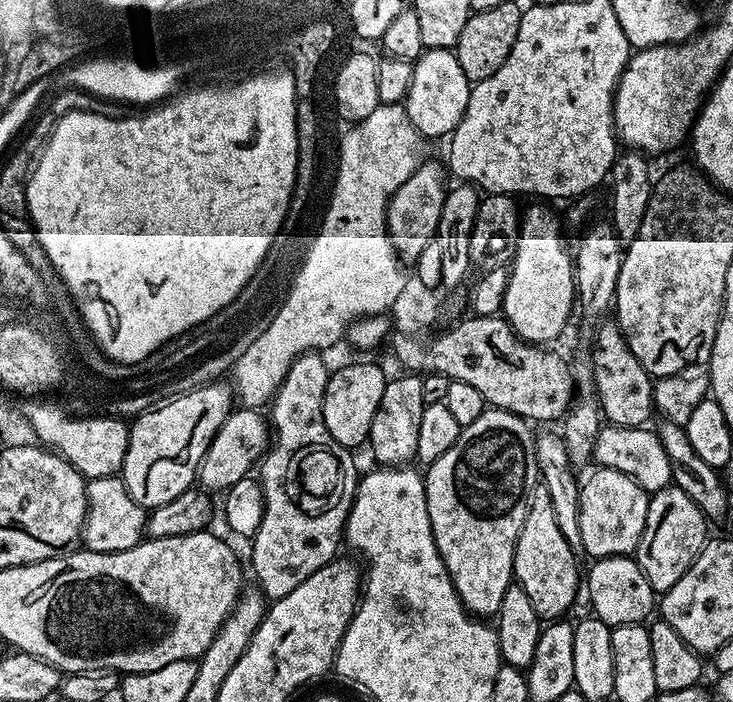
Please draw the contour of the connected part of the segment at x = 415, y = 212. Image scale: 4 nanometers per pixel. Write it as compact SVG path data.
M421 163L414 174L401 186L388 202L388 237L397 256L404 262L415 262L418 254L436 239L438 218L442 214L442 202L446 191L443 167L436 164Z

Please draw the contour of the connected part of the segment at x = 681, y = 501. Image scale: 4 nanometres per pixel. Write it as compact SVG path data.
M671 484L649 495L646 529L634 558L654 592L663 594L682 578L707 543L708 527L707 516L680 487Z

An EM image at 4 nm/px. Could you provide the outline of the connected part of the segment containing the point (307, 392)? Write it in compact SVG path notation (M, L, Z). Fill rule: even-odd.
M306 352L292 366L282 386L276 392L270 405L270 428L274 439L258 464L258 479L264 495L264 513L262 526L258 526L252 548L252 572L256 575L255 583L269 601L280 600L294 586L302 586L310 574L314 574L322 566L337 559L336 552L342 548L344 527L356 497L358 471L356 460L349 449L343 448L334 438L330 438L330 430L326 430L324 417L324 395L330 368L324 365L323 355Z

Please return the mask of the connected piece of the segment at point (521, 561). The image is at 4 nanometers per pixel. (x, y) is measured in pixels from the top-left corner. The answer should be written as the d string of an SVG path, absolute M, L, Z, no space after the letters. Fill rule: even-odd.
M543 486L532 491L528 502L526 522L522 522L522 530L518 534L518 542L514 550L514 566L512 574L515 583L530 597L534 610L541 621L551 622L569 614L572 603L576 600L576 591L582 588L582 568L578 565L578 557L571 550L569 542L555 522L554 509L550 502L550 494Z

